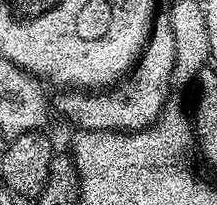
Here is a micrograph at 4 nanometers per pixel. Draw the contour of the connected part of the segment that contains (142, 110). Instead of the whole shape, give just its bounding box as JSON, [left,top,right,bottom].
[51,16,175,133]

